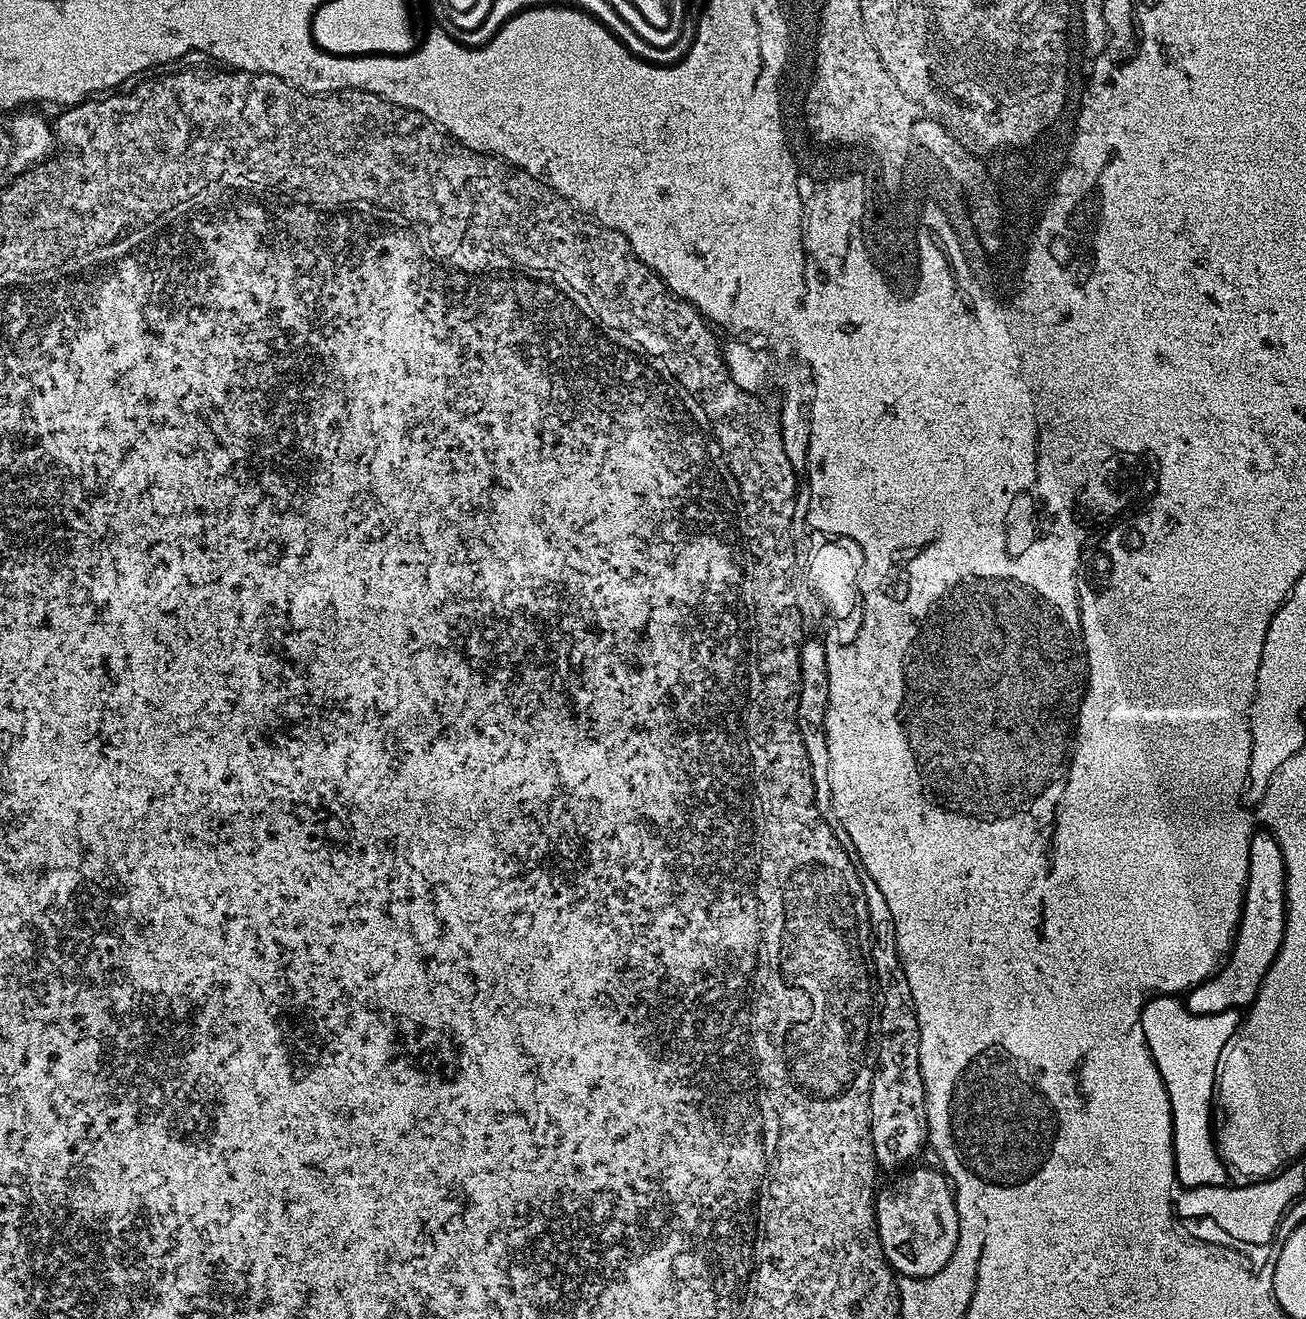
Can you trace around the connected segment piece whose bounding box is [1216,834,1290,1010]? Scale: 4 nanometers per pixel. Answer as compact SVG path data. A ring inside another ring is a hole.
M1258 836L1252 844L1252 870L1240 874L1240 930L1234 940L1236 950L1240 950L1240 960L1236 960L1232 978L1220 976L1220 980L1230 980L1232 988L1218 988L1218 1008L1246 1002L1256 984L1262 982L1264 972L1274 962L1276 954L1282 954L1290 924L1290 874L1284 868L1282 854L1278 846L1268 836Z

